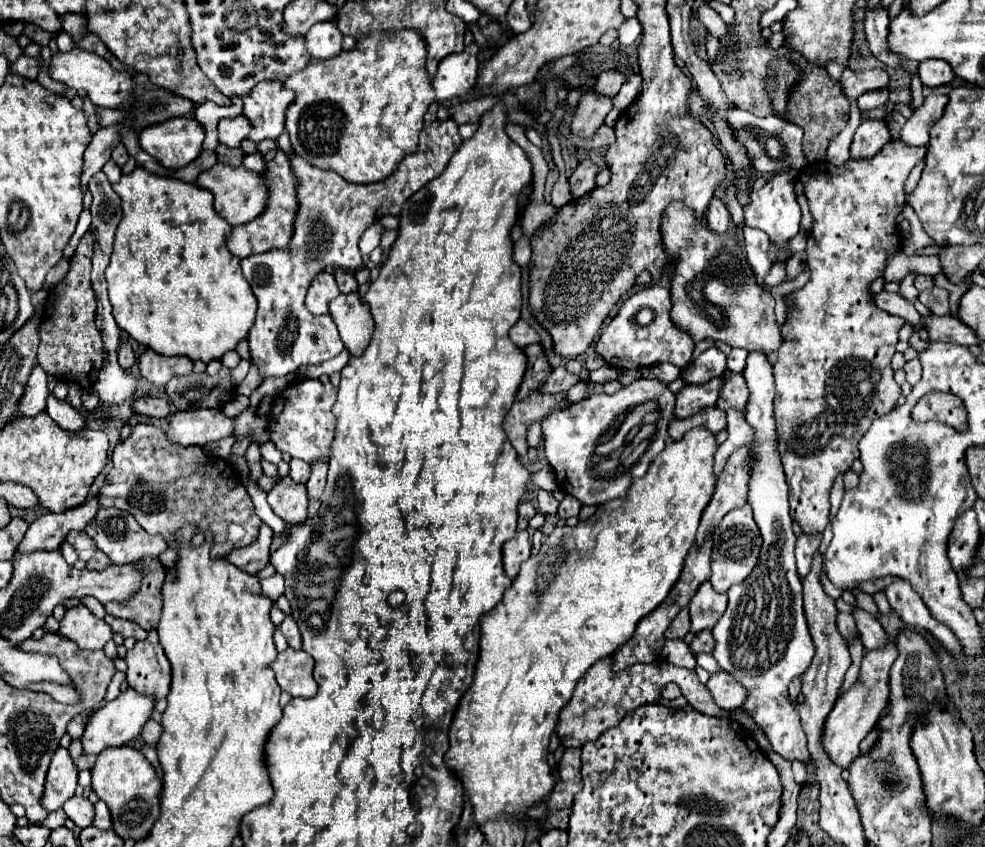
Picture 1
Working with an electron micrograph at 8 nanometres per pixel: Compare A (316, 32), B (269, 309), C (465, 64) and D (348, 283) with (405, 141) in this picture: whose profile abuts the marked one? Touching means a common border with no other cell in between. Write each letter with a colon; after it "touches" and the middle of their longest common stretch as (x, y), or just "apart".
A: touches (327, 58)
B: touches (361, 184)
C: touches (432, 102)
D: apart

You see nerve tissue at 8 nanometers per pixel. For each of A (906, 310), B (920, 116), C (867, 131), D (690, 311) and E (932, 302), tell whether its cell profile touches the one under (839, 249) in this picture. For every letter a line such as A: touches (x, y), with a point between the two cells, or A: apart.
A: touches (887, 312)
B: touches (910, 144)
C: touches (873, 155)
D: touches (781, 339)
E: apart

